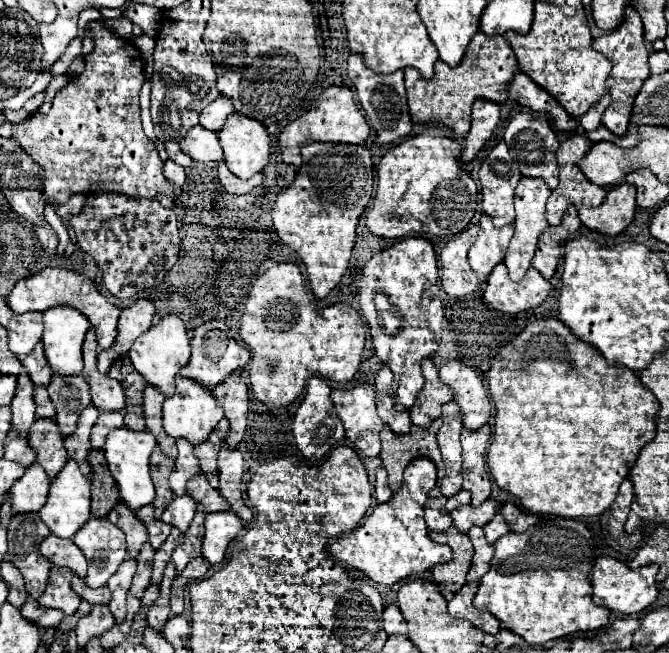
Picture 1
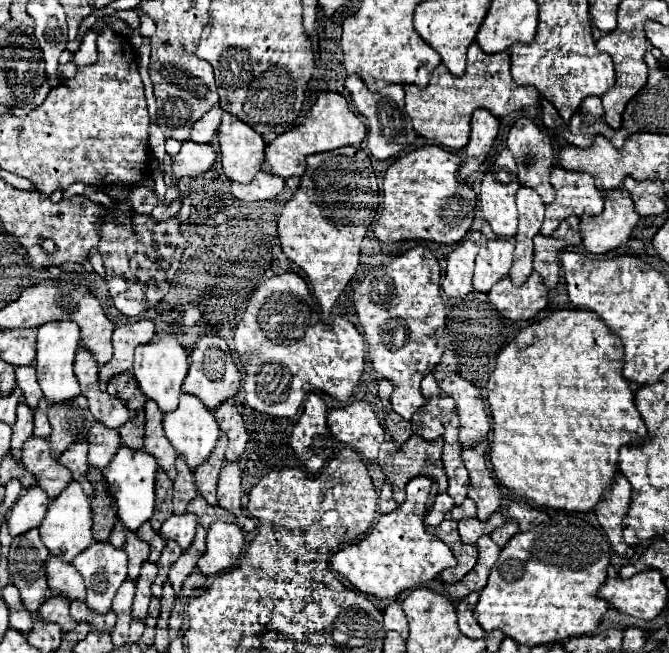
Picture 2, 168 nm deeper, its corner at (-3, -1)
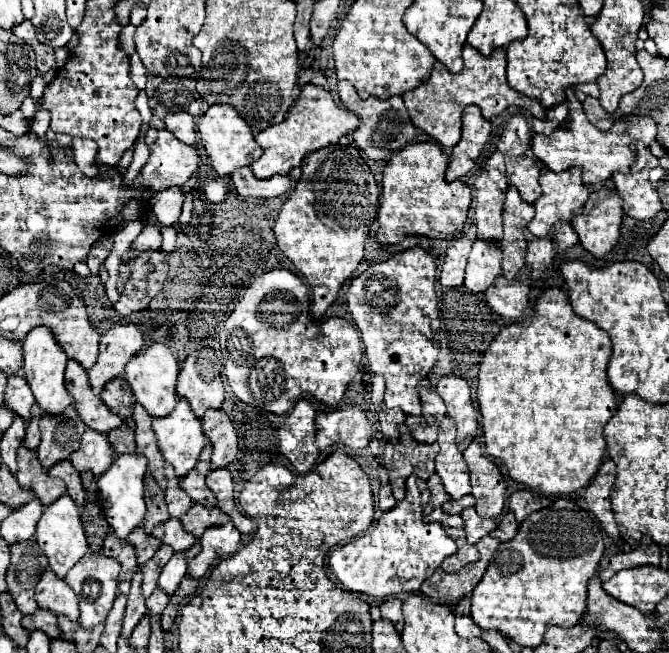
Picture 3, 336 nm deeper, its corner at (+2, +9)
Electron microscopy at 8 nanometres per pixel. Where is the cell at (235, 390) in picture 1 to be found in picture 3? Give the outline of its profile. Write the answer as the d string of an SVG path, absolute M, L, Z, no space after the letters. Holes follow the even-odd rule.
M206 410L204 418L204 434L212 442L212 468L228 466L238 452L238 434L234 422L228 418L224 410Z

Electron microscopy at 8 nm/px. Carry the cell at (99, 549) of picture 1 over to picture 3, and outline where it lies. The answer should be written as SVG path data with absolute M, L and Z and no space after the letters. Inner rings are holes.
M90 552L88 556L84 556L78 564L74 564L70 568L70 572L66 574L64 580L70 584L70 588L80 598L80 624L84 628L92 628L106 620L106 614L110 612L110 606L118 594L118 578L120 578L118 562L114 558L98 554L98 552Z

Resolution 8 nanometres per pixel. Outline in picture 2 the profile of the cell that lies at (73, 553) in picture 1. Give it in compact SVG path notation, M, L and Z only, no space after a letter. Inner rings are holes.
M49 556L45 570L47 570L47 584L53 596L85 602L85 584L75 566L65 564L57 556Z

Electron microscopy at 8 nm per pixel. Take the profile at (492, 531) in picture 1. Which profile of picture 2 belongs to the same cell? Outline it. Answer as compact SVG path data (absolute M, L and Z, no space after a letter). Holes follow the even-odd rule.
M509 518L509 520L505 522L505 526L503 526L503 528L495 530L495 532L491 534L491 538L493 538L501 548L503 548L503 546L505 546L505 544L507 544L507 542L517 534L517 532L519 532L519 526L515 524L515 520L511 520L511 518Z

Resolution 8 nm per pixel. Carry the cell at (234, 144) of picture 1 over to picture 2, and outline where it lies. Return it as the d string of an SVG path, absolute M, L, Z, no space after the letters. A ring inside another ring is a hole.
M223 114L221 126L217 128L217 136L219 136L221 166L223 166L225 176L231 182L249 184L253 180L253 176L261 170L261 164L265 162L265 142L263 142L263 138L251 126L243 124L237 116L231 116L231 114Z

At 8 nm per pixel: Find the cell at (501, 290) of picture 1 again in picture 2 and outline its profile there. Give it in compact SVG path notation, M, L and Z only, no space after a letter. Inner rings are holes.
M533 272L523 286L515 286L511 278L505 276L491 288L489 300L509 320L531 320L547 306L547 288L537 272Z

